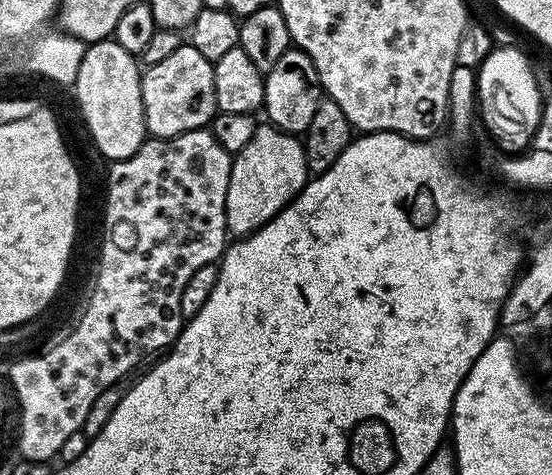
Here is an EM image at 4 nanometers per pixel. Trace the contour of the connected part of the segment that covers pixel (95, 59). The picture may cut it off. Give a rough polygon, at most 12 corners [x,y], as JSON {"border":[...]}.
{"border":[[112,39],[85,50],[81,117],[110,162],[147,139],[138,58]]}

